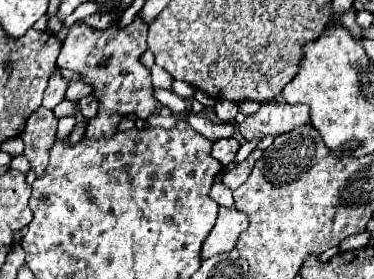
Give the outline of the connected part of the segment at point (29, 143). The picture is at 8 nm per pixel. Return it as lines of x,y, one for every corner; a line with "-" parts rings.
40,106
28,118
26,128
20,136
24,140
24,156
30,160
32,170
38,176
48,166
48,150
56,140
56,126
58,126
58,118
54,116
54,112

